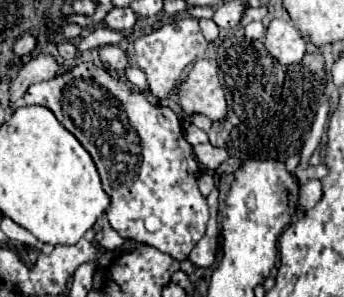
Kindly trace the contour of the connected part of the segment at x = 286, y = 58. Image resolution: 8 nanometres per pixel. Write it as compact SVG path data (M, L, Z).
M273 18L269 22L263 44L283 66L299 62L305 54L305 40L299 36L297 28L283 18Z

